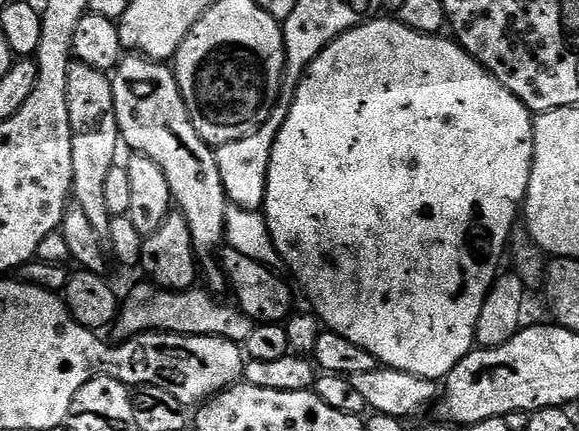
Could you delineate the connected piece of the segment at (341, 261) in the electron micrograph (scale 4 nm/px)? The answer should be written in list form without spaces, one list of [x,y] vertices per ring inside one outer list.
[[[374,18],[368,24],[360,24],[358,28],[353,28],[350,32],[344,32],[342,36],[335,38],[335,42],[331,42],[331,46],[327,46],[327,50],[323,50],[323,54],[319,54],[319,58],[315,58],[315,62],[311,62],[311,66],[305,72],[300,86],[297,87],[295,102],[291,102],[291,110],[287,114],[279,134],[273,139],[263,215],[269,227],[273,244],[277,248],[277,253],[281,256],[282,265],[286,269],[289,267],[293,271],[294,278],[305,287],[305,292],[309,295],[310,302],[313,303],[311,305],[312,311],[316,313],[326,329],[343,334],[343,338],[351,338],[351,342],[355,342],[355,346],[363,346],[363,350],[367,350],[367,354],[371,354],[376,358],[378,365],[394,368],[395,370],[403,370],[407,374],[415,374],[419,378],[441,382],[448,377],[449,371],[468,352],[474,351],[479,310],[483,310],[483,302],[491,290],[493,281],[497,279],[502,271],[501,259],[504,256],[506,259],[507,249],[511,244],[511,237],[517,228],[515,226],[519,224],[519,213],[525,203],[527,186],[529,185],[531,170],[533,169],[533,121],[535,116],[527,106],[523,106],[523,102],[519,102],[519,98],[515,98],[515,94],[511,94],[511,90],[507,90],[507,86],[503,86],[494,76],[489,75],[485,67],[470,52],[466,52],[457,43],[456,39],[444,41],[443,38],[439,38],[437,35],[428,36],[422,32],[411,30],[407,26],[403,26],[400,20],[396,18],[381,19]]]

